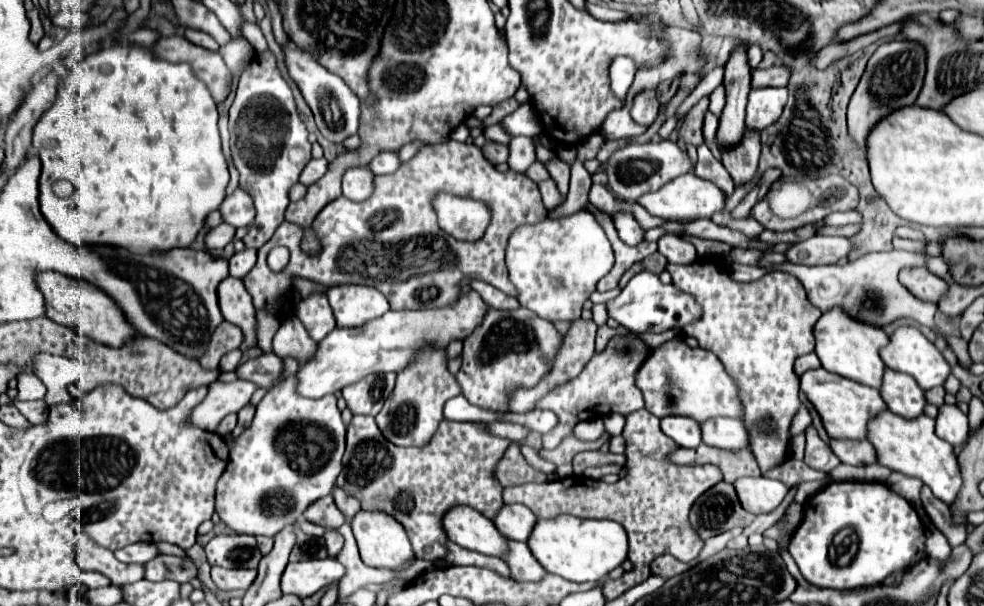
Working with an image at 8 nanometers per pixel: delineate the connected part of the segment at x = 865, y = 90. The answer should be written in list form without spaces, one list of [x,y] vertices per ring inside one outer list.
[[[895,39],[895,41],[879,45],[879,49],[873,53],[873,57],[867,63],[867,69],[851,97],[849,113],[847,113],[851,137],[859,143],[859,147],[865,149],[867,135],[879,119],[887,117],[895,109],[915,103],[923,87],[925,63],[927,63],[927,53],[923,51],[921,43],[915,43],[909,39]]]

